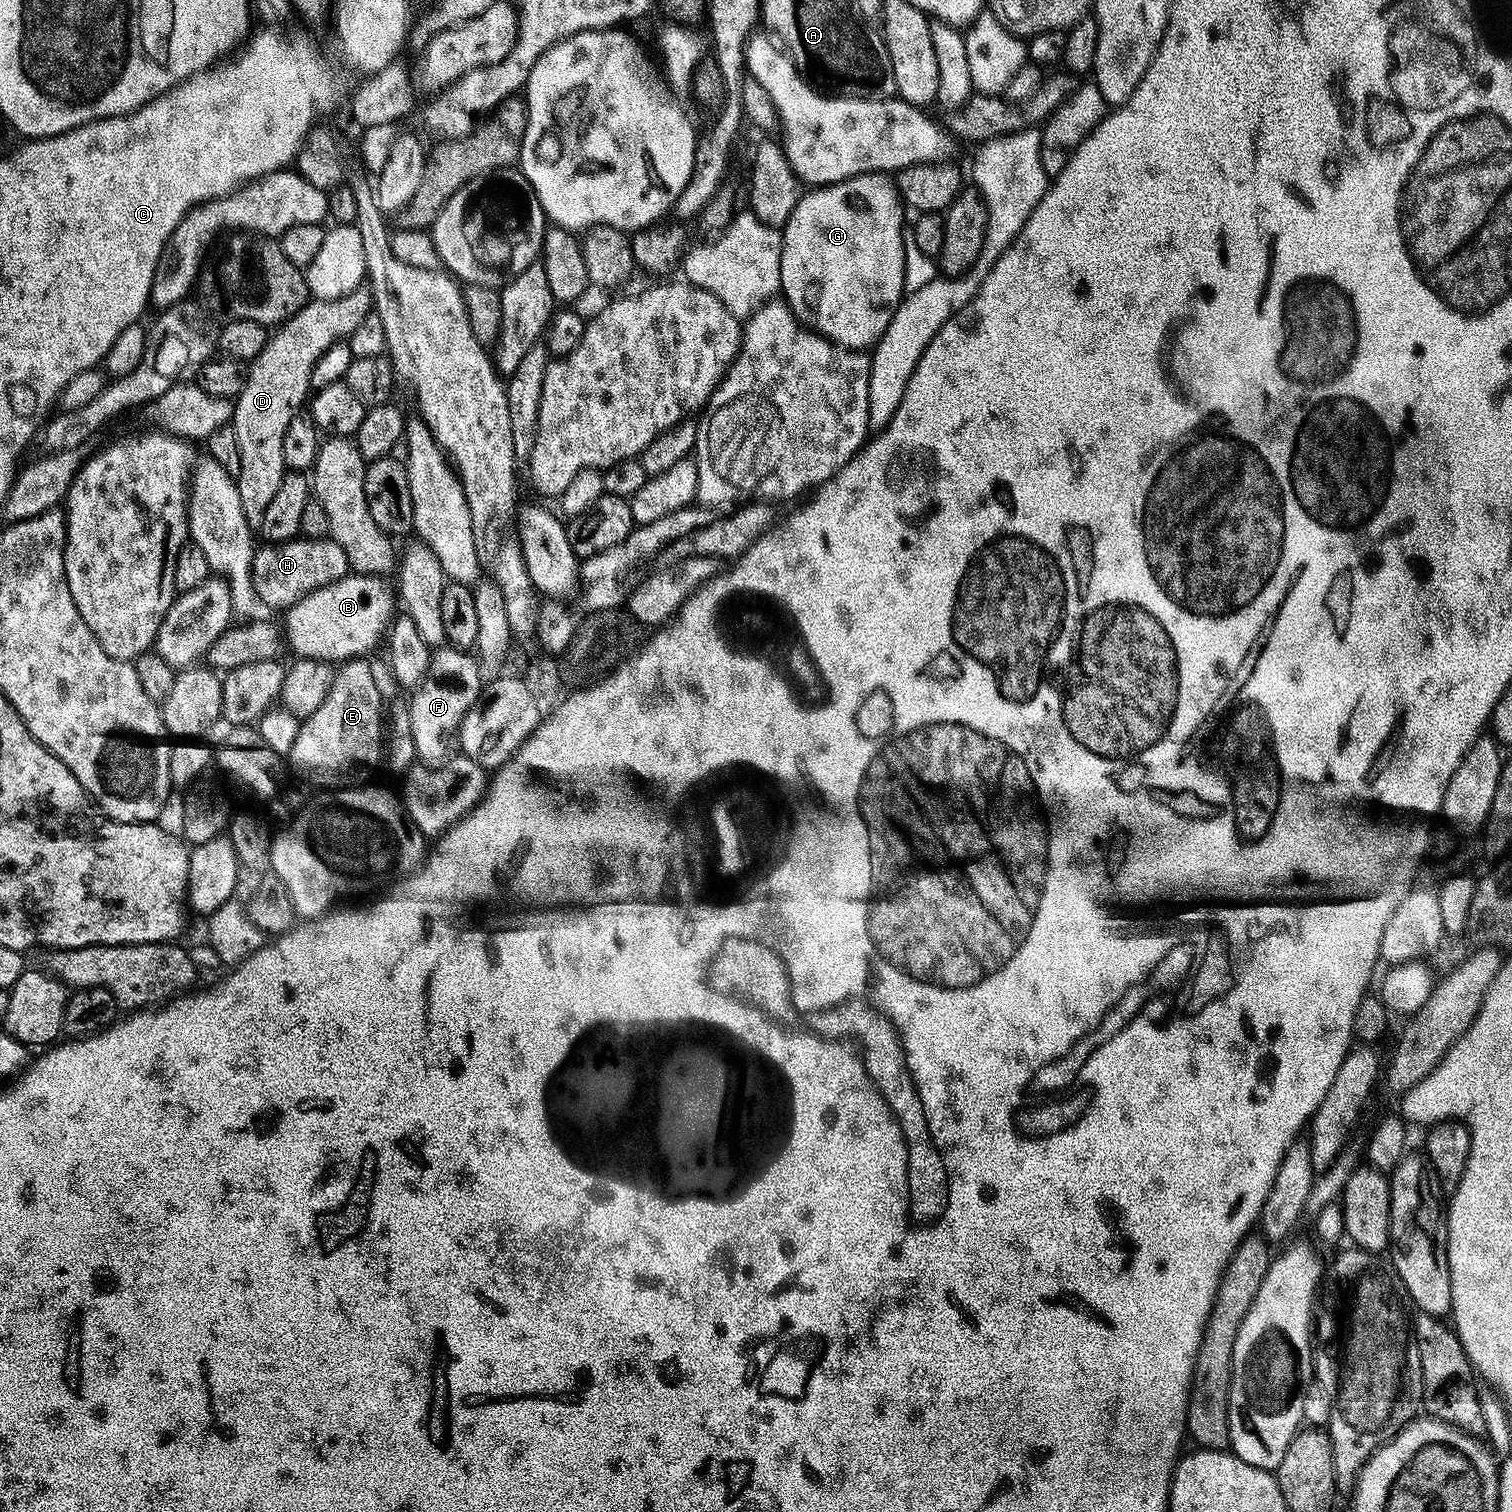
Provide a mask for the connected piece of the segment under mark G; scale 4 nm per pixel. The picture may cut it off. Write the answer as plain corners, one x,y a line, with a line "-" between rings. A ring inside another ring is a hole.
863,172
837,184
813,187
801,195
798,206
794,206
794,214
790,214
790,218
784,223
780,237
780,292
788,308
800,319
802,324
807,324
809,328
819,332
821,336
828,337
829,340
841,344
844,348
868,350
875,345
890,326
892,315
906,295
904,286
904,242
906,239
904,210
906,211
906,204
901,199
897,181
891,175
883,172

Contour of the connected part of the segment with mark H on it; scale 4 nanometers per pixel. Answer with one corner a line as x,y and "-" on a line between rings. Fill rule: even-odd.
299,530
288,536
265,536
252,544
244,560
244,580
268,608
286,610
306,594
349,575
348,559
342,546
331,538
312,539

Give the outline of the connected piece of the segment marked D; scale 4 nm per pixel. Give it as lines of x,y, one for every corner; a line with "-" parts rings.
361,286
355,288
349,296
334,298
333,300
317,300
315,298
304,304
294,314
279,321
269,331
266,346
254,354
244,365
244,378
242,386
238,386
238,394
230,401
230,423
234,430
234,438
238,438
240,451
240,470
238,483
240,485
240,501
245,517
258,518
282,470
286,466
282,458
282,426
286,423
286,416
294,410
294,406
305,399
304,391
309,391
312,371
324,354
336,344
347,341
350,334
366,318
366,314
374,311
371,287

